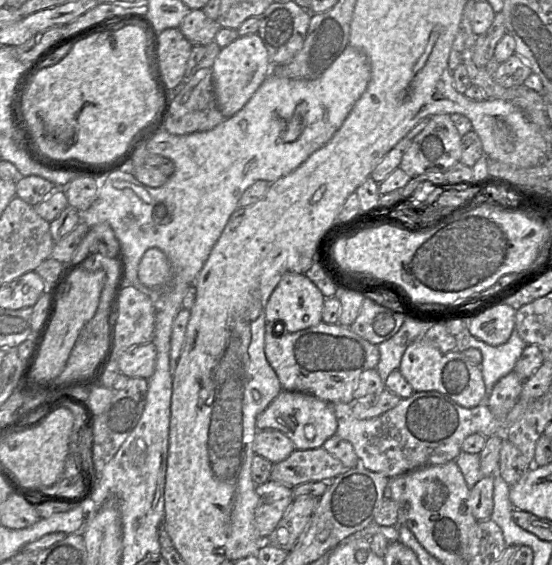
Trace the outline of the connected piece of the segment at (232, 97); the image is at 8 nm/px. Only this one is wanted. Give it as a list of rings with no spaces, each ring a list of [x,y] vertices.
[[[258,33],[239,36],[221,48],[213,64],[212,83],[222,115],[229,118],[240,111],[270,74],[271,69],[272,62]]]

